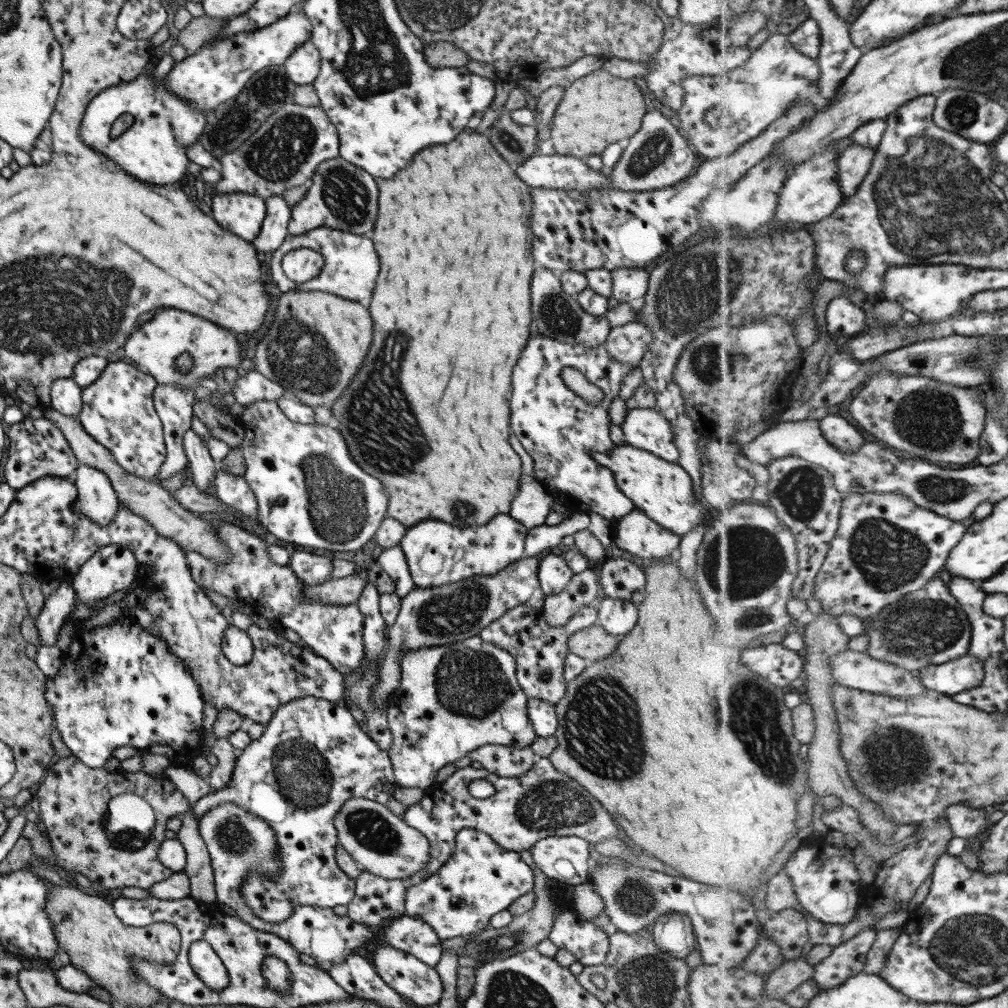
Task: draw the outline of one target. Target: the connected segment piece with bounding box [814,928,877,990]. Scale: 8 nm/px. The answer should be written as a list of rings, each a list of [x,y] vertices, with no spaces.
[[[864,928],[817,964],[814,980],[821,990],[835,989],[862,972],[876,936],[877,931],[874,928]]]

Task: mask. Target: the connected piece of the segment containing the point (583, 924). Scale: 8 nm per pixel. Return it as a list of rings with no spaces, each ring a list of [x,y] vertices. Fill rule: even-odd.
[[[551,898],[556,904],[548,939],[558,948],[570,952],[582,966],[603,962],[608,949],[608,934],[583,920],[572,906],[571,898]]]

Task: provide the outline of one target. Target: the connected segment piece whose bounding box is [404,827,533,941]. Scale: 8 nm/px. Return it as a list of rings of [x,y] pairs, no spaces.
[[[462,828],[454,838],[454,850],[451,857],[445,861],[431,876],[414,880],[406,887],[404,914],[414,916],[427,922],[440,940],[467,936],[482,931],[489,926],[489,918],[501,910],[505,910],[511,902],[532,890],[533,874],[527,864],[520,860],[519,854],[495,845],[491,837],[480,830]]]

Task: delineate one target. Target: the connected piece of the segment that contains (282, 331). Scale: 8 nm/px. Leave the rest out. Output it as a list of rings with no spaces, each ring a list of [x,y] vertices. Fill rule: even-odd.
[[[289,291],[275,300],[273,321],[265,336],[255,345],[253,364],[255,371],[284,388],[287,394],[297,397],[303,404],[316,407],[330,406],[339,398],[343,388],[359,370],[367,346],[371,344],[371,318],[367,308],[320,291]]]

